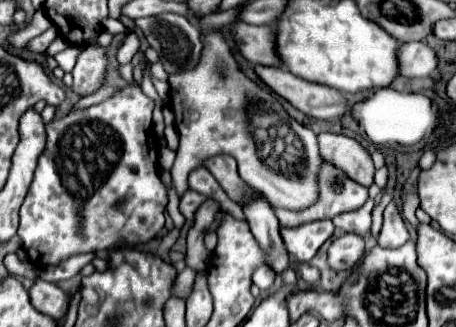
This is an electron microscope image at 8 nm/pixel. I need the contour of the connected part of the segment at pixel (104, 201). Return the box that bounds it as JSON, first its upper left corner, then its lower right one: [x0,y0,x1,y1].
[18,85,168,267]

